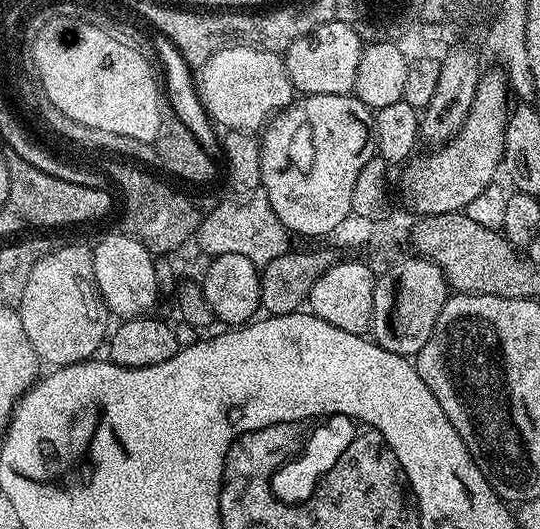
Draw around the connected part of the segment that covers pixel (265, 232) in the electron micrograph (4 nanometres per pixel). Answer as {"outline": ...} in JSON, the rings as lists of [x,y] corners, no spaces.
{"outline":[[[265,190],[250,191],[244,197],[233,198],[237,199],[225,199],[207,212],[203,229],[199,229],[195,236],[196,246],[210,257],[239,253],[259,269],[275,261],[275,257],[283,257],[283,253],[291,249],[291,235],[275,217],[275,209],[271,209]]]}

